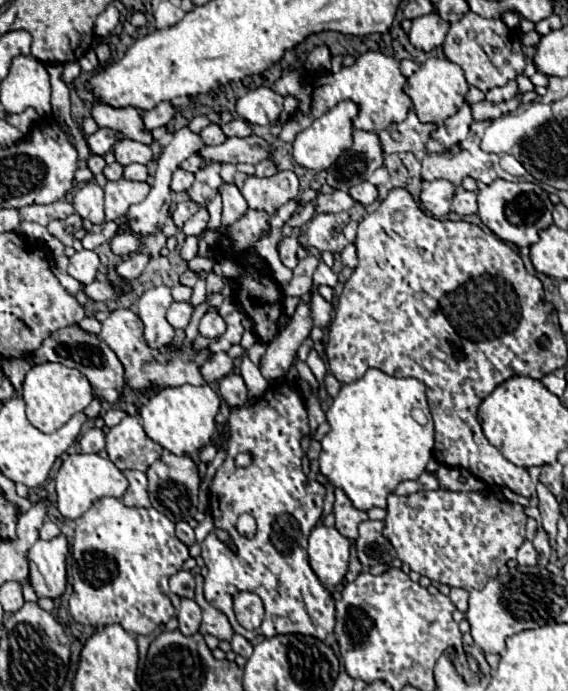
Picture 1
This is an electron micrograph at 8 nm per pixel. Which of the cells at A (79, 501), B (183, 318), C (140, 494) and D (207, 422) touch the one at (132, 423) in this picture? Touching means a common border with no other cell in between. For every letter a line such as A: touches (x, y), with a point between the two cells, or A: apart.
A: touches (114, 464)
B: apart
C: touches (134, 469)
D: touches (148, 435)

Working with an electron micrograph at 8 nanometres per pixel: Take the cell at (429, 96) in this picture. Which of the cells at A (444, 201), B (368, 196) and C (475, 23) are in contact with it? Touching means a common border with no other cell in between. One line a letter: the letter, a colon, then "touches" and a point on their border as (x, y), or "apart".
A: apart
B: apart
C: touches (460, 67)

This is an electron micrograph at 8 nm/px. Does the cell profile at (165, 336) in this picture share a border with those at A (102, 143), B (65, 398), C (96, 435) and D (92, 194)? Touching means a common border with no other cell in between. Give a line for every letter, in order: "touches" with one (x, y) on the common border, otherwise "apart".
A: apart
B: apart
C: apart
D: apart

